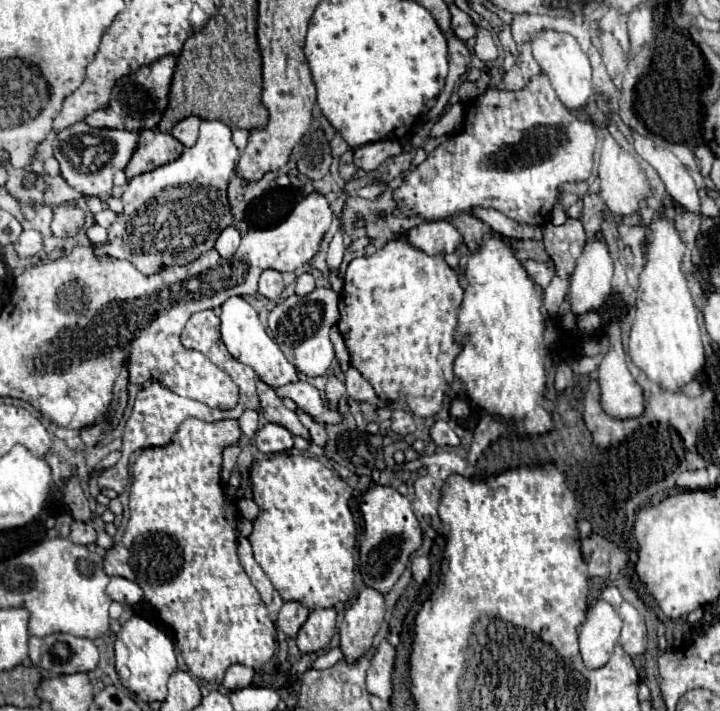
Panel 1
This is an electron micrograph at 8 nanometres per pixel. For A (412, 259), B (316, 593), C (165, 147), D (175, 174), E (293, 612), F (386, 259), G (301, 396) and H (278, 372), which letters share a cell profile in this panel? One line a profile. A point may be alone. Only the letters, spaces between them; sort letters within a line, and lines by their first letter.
A F
B
C
D
E
G
H

